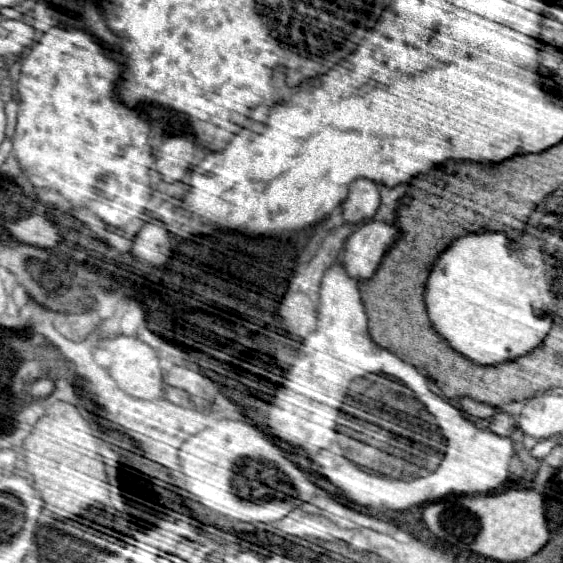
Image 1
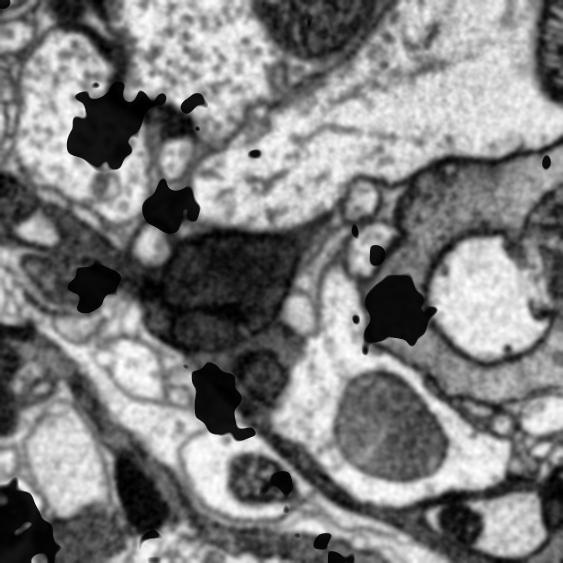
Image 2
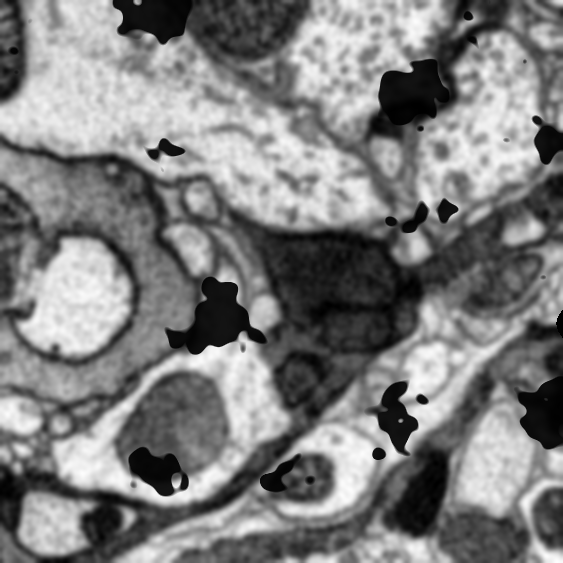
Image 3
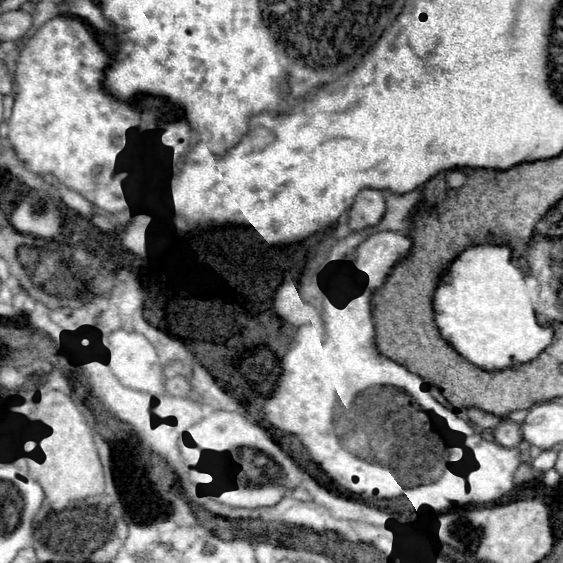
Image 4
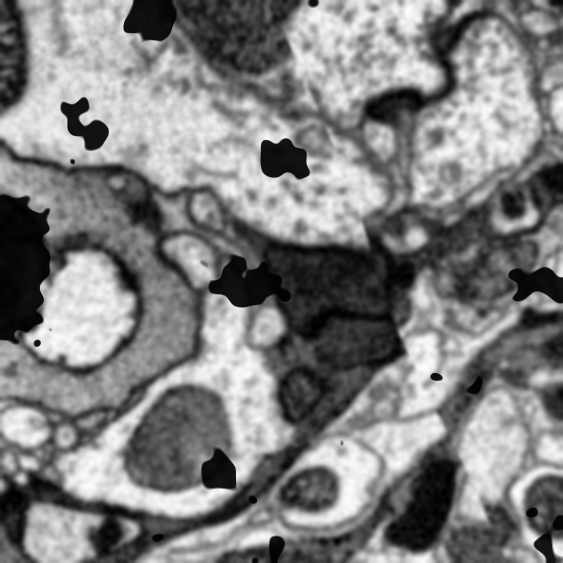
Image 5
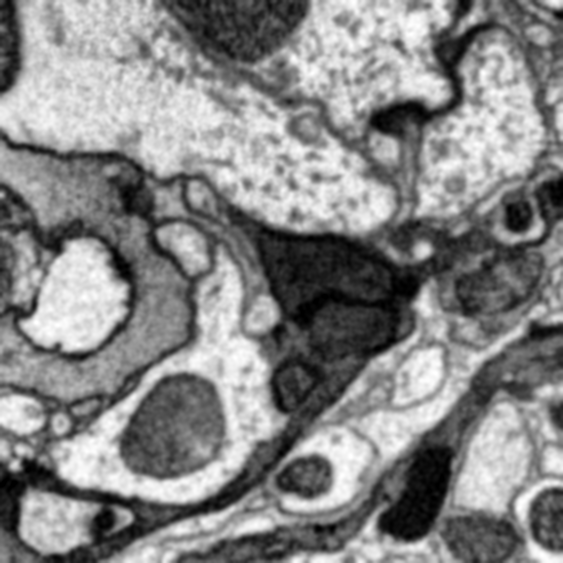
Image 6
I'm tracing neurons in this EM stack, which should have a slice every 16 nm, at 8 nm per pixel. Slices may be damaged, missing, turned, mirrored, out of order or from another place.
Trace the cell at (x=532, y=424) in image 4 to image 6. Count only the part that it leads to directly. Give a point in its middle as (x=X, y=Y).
(x=22, y=414)

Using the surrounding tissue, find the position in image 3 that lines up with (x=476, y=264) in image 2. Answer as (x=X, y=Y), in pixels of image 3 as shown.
(x=86, y=264)

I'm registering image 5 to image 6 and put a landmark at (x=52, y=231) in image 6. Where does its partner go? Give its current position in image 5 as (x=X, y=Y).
(x=57, y=243)

